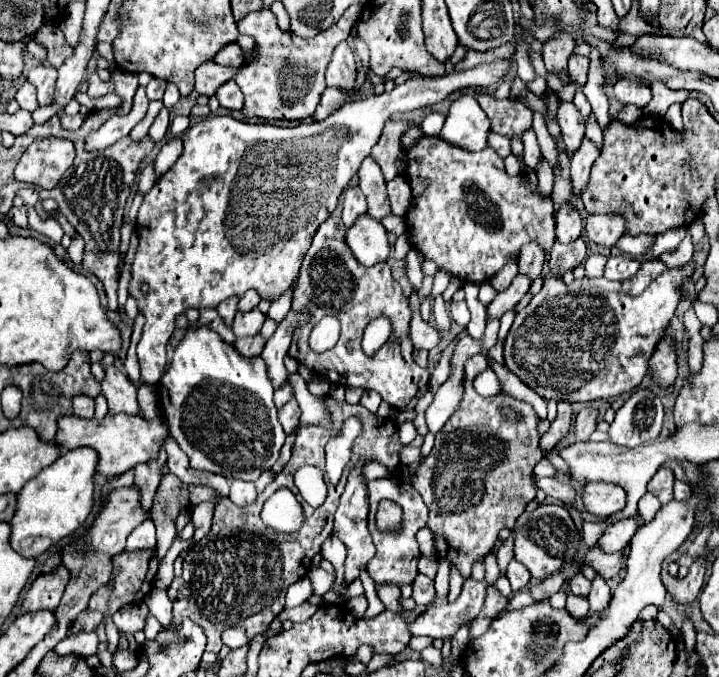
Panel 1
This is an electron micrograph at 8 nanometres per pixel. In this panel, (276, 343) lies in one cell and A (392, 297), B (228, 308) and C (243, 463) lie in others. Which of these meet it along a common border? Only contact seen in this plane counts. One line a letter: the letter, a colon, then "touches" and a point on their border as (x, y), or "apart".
A: touches (301, 322)
B: apart
C: touches (267, 371)

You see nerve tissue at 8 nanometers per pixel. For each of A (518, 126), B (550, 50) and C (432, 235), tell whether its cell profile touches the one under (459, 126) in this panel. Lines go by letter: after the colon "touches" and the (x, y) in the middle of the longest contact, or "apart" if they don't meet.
A: touches (483, 111)
B: apart
C: touches (461, 147)

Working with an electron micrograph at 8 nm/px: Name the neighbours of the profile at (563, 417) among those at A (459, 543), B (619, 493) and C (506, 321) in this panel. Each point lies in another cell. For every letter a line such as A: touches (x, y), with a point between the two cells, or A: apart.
A: touches (539, 445)
B: apart
C: apart

